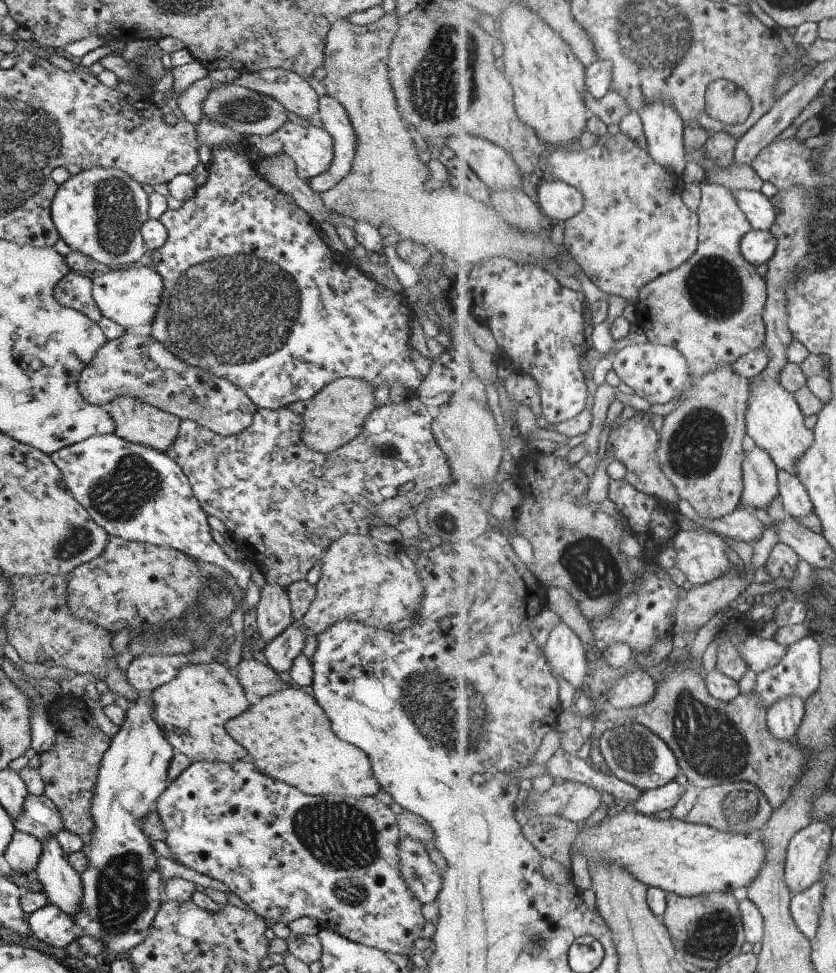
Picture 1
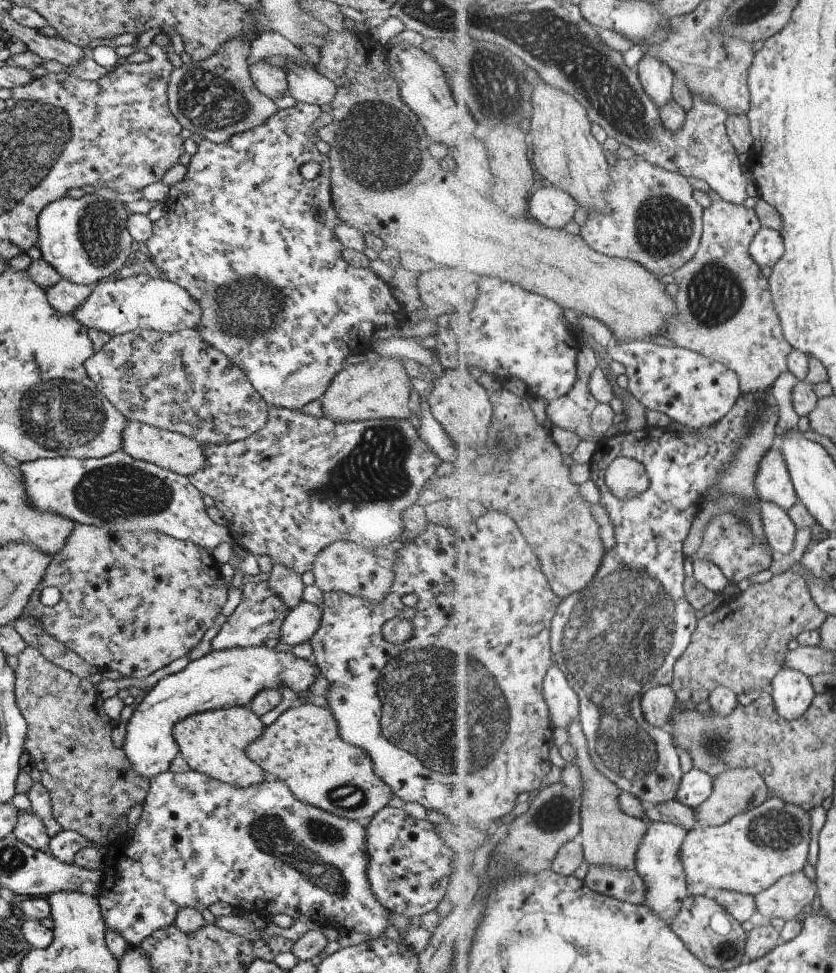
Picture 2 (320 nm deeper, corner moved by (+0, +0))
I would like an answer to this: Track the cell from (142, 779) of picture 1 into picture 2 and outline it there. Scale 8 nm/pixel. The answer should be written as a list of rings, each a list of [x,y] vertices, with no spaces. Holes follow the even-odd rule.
[[[263,645],[211,650],[201,658],[189,661],[184,669],[158,680],[147,691],[125,724],[121,750],[132,769],[150,779],[167,771],[178,753],[172,728],[185,717],[225,707],[245,707],[260,690],[270,688],[287,686],[293,694],[305,694],[309,686],[313,686],[317,674],[313,660],[294,657],[291,652],[278,653]]]

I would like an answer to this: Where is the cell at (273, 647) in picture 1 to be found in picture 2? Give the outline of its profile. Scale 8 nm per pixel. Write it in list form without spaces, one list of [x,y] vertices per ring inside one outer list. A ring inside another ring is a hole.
[[[303,600],[290,608],[280,626],[280,642],[295,646],[308,641],[317,630],[322,615],[321,606]]]

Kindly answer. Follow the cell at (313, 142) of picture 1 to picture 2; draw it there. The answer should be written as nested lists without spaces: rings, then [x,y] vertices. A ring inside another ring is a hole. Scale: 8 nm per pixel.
[[[296,102],[294,106],[286,109],[277,108],[261,124],[234,134],[228,141],[213,144],[210,140],[202,139],[196,144],[195,153],[190,156],[184,179],[171,187],[170,194],[164,202],[163,216],[152,222],[152,233],[147,240],[144,240],[148,258],[161,269],[161,278],[177,283],[196,300],[196,303],[199,303],[202,315],[200,324],[195,328],[199,331],[199,338],[226,354],[226,357],[245,373],[253,388],[269,407],[301,409],[301,406],[305,406],[307,402],[320,399],[331,379],[341,370],[345,356],[365,353],[372,341],[373,331],[387,324],[397,326],[406,321],[406,316],[389,287],[371,270],[370,266],[355,268],[342,259],[344,246],[333,232],[342,220],[332,204],[330,164],[327,155],[319,153],[315,143],[305,136],[306,132],[313,131],[322,121],[323,114],[317,105]],[[309,160],[320,166],[319,175],[312,180],[303,179],[299,175],[299,167]]]

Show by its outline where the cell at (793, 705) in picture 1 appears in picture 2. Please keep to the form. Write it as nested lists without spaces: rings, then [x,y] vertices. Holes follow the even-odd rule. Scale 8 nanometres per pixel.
[[[793,667],[780,670],[772,680],[770,691],[776,709],[789,720],[801,718],[816,700],[809,676]]]

